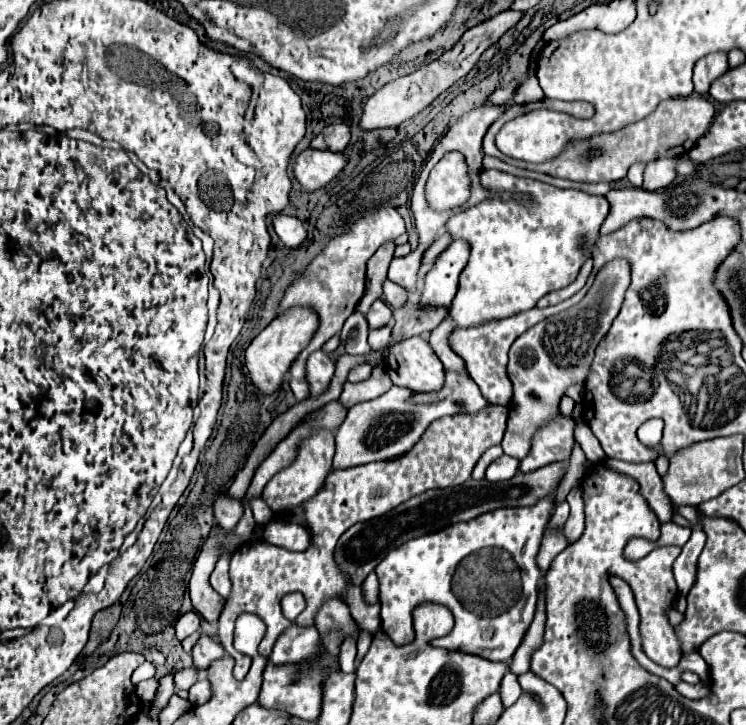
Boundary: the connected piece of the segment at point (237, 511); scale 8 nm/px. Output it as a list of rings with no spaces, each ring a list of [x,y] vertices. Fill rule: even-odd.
[[[223,492],[213,502],[213,514],[221,528],[231,530],[237,526],[237,522],[243,516],[243,504],[239,498],[233,498],[233,496],[229,496],[229,492]]]

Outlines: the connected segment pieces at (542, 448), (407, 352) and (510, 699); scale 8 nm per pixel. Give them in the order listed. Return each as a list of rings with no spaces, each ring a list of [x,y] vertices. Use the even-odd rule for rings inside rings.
[[[557,412],[557,416],[539,428],[531,440],[531,452],[523,458],[519,470],[531,472],[535,468],[541,468],[543,464],[561,462],[571,456],[573,448],[573,428],[571,428],[571,416],[563,416]]]
[[[420,336],[403,340],[401,344],[393,346],[387,358],[387,374],[391,376],[394,385],[407,386],[414,392],[435,392],[440,390],[445,382],[445,369],[441,360],[435,356],[431,346],[423,342]]]
[[[507,672],[501,680],[501,688],[499,688],[499,696],[503,702],[503,708],[509,708],[519,696],[521,696],[521,686],[517,682],[517,676],[513,672]]]

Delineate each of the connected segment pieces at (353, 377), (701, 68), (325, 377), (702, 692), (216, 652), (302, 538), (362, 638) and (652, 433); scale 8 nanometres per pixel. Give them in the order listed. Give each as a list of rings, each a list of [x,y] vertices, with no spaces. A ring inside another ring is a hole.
[[[368,364],[358,365],[351,372],[349,372],[349,382],[363,382],[363,380],[367,380],[369,376],[371,376],[371,370],[373,367]]]
[[[715,52],[715,54],[709,54],[709,56],[701,58],[695,64],[695,70],[693,70],[695,92],[697,94],[707,94],[711,82],[715,82],[727,70],[729,70],[729,64],[727,64],[727,54],[725,52]]]
[[[317,350],[309,356],[307,360],[309,398],[319,396],[329,388],[333,372],[335,372],[335,364],[323,350]]]
[[[681,682],[681,684],[675,684],[675,690],[681,692],[685,698],[701,698],[701,696],[707,696],[709,694],[709,686],[707,684],[687,684],[687,682]]]
[[[201,634],[201,638],[197,640],[197,644],[193,646],[193,664],[199,668],[199,670],[207,670],[209,664],[217,658],[221,658],[225,654],[223,646],[213,642],[211,636],[207,634]]]
[[[269,522],[265,526],[265,540],[269,544],[281,546],[281,548],[293,552],[303,552],[309,546],[307,530],[303,526],[297,526],[297,524]]]
[[[362,630],[359,634],[357,641],[357,656],[355,660],[356,668],[359,666],[361,660],[364,658],[365,654],[368,652],[369,647],[372,642],[373,635],[368,631]]]
[[[651,418],[651,420],[643,422],[641,428],[639,428],[639,432],[637,432],[639,440],[641,440],[643,444],[647,444],[647,446],[659,444],[661,434],[663,434],[663,420],[659,420],[659,418]]]

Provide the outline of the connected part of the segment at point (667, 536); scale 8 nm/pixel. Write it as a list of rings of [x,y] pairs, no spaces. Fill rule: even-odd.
[[[675,522],[661,524],[661,536],[655,542],[657,546],[683,546],[691,536],[691,528],[677,526]]]

